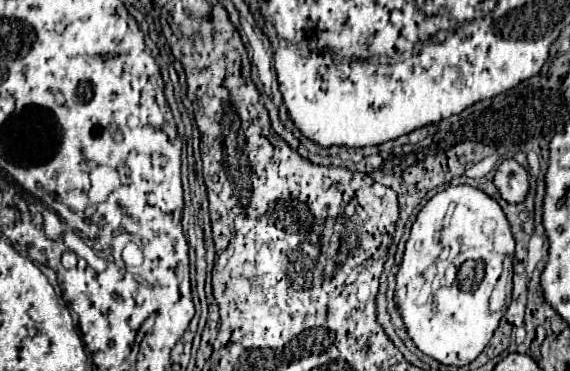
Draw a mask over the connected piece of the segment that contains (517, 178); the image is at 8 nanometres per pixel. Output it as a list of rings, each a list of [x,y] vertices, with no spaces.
[[[504,160],[496,170],[494,186],[506,202],[522,202],[528,194],[528,172],[516,160]]]

